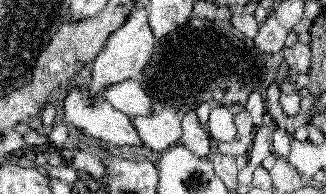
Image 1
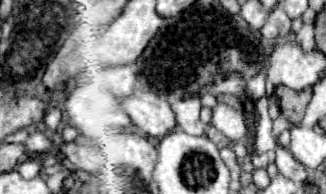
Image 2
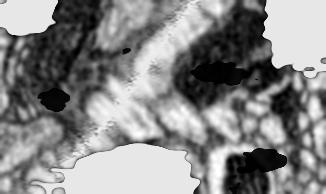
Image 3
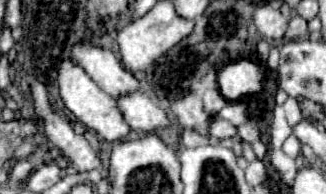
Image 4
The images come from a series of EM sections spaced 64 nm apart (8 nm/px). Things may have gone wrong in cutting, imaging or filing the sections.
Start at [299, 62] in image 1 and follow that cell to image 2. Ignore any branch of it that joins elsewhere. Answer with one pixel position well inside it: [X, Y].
[305, 36]

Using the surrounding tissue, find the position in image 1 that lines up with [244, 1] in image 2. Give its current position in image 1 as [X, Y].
[238, 11]

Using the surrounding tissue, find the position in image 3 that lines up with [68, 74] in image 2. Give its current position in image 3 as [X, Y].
[90, 90]

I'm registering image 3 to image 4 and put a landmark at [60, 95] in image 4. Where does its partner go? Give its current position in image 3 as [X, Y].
[74, 102]

